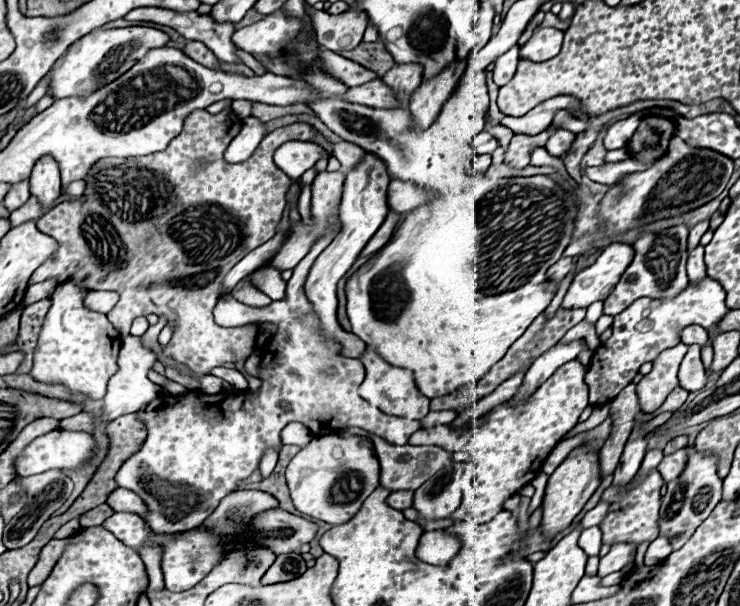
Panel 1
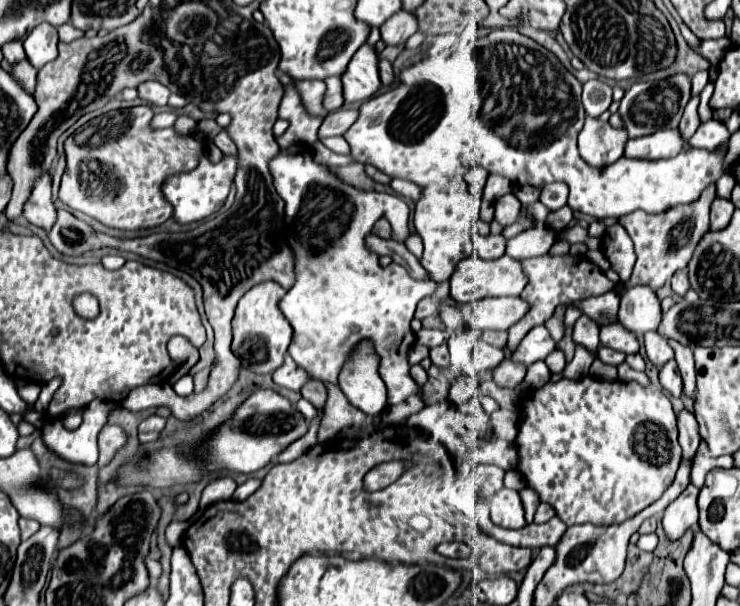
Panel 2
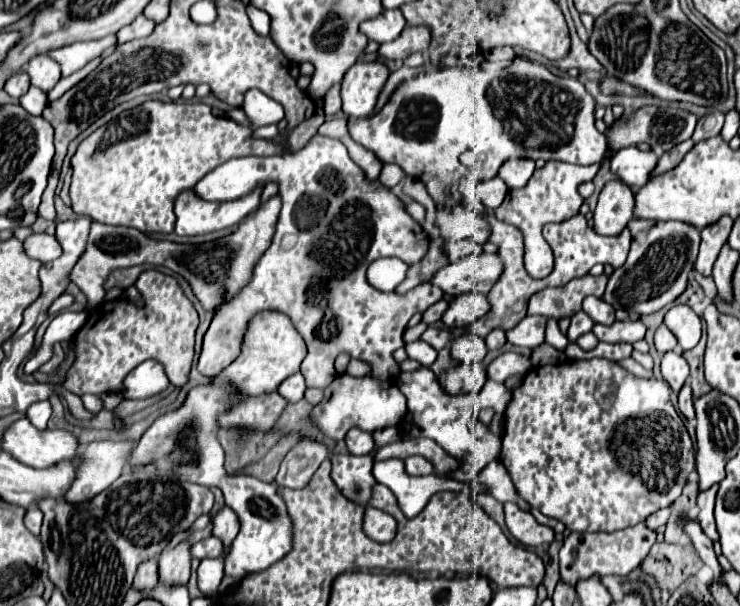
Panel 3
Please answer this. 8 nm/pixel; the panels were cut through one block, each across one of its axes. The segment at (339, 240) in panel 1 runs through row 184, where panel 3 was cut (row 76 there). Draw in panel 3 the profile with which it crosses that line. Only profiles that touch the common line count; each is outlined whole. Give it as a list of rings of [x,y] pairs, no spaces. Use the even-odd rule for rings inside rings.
[[[356,62],[342,80],[342,110],[346,116],[368,116],[386,84],[390,70],[382,62]]]

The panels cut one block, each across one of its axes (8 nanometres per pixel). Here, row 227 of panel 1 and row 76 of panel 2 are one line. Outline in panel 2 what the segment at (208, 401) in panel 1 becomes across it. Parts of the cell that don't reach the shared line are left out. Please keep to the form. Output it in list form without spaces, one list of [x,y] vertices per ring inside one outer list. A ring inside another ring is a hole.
[[[332,76],[332,78],[328,78],[328,80],[324,80],[326,82],[326,94],[324,94],[324,108],[328,110],[328,112],[332,112],[332,110],[338,110],[340,106],[342,106],[342,82],[340,82],[340,78],[338,76]]]

